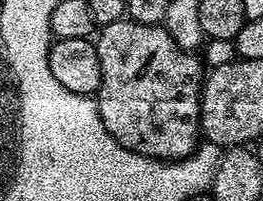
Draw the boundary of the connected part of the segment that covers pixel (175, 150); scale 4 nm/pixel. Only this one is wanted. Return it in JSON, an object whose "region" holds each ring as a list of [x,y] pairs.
{"region":[[[130,19],[102,26],[94,43],[97,59],[101,59],[97,104],[105,131],[109,131],[121,147],[155,161],[180,161],[194,153],[201,141],[199,94],[205,80],[204,62],[194,52],[179,49],[163,25],[146,25]]]}

